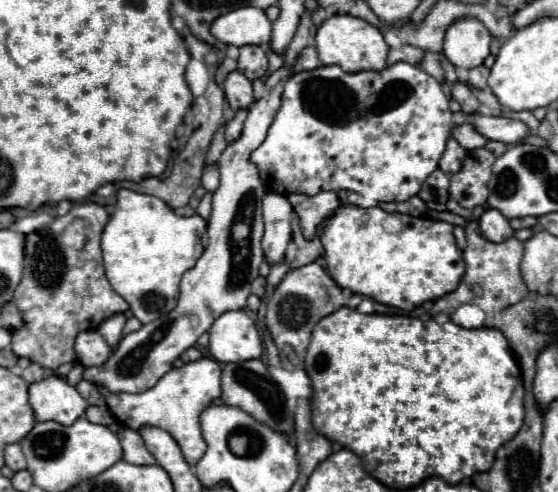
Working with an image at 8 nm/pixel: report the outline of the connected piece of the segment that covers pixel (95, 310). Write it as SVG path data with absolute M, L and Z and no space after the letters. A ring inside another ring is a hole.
M80 202L44 230L26 236L24 276L14 292L14 304L24 316L24 326L12 330L12 352L16 356L56 370L64 362L74 362L72 344L80 330L96 328L108 316L128 310L126 300L112 290L100 264L100 236L108 218L104 206ZM90 240L96 242L94 254L88 248Z

